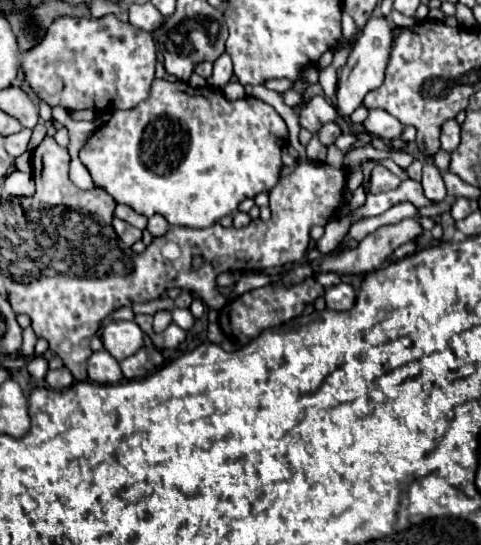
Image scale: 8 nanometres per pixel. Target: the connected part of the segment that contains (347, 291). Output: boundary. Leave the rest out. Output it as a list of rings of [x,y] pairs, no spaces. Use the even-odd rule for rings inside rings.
[[[339,282],[325,290],[325,302],[329,310],[349,310],[355,304],[355,290],[353,286]]]

